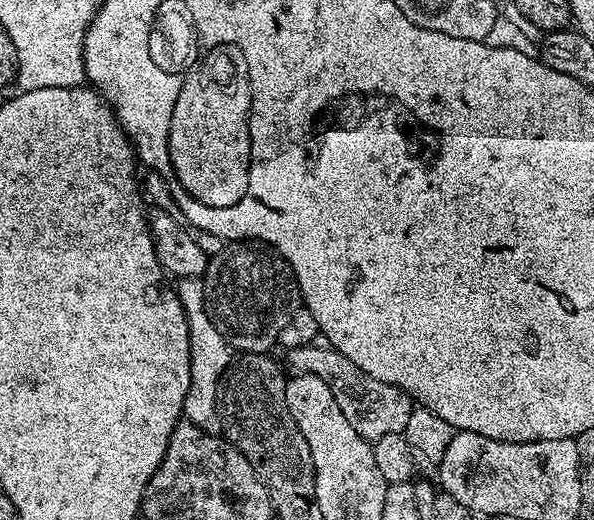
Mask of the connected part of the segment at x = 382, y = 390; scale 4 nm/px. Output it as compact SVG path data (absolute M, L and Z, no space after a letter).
M307 342L298 348L289 349L285 354L287 356L284 364L291 373L316 374L324 378L324 382L328 382L330 393L336 398L340 410L365 440L373 442L393 432L403 433L408 426L412 413L409 395L388 382L380 382L380 378L372 378L372 374L364 374L364 370L360 370L356 362L344 358L344 354L340 354L336 349L322 342Z

